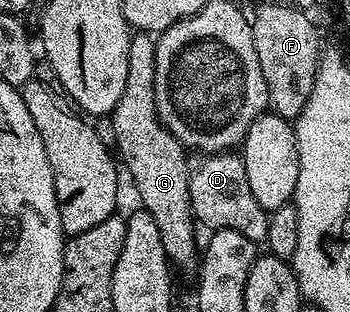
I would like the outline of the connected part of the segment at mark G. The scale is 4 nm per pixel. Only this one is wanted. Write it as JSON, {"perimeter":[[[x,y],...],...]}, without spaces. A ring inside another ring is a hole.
{"perimeter":[[[134,32],[129,39],[127,55],[127,87],[123,99],[113,108],[113,137],[117,140],[116,152],[120,164],[129,172],[137,188],[140,208],[155,219],[159,235],[163,239],[163,251],[170,262],[177,265],[196,266],[199,261],[199,241],[191,195],[189,194],[189,157],[185,146],[180,145],[163,127],[155,107],[155,51],[157,42],[148,32]],[[121,152],[121,157],[120,153]],[[197,228],[197,229],[196,229]]]}

